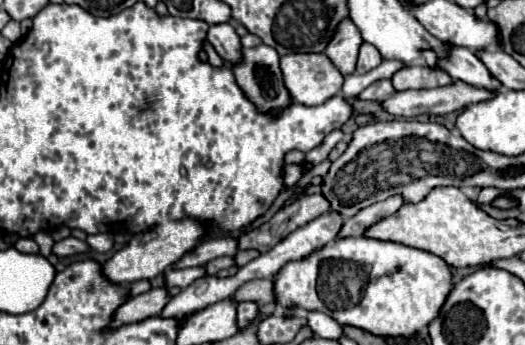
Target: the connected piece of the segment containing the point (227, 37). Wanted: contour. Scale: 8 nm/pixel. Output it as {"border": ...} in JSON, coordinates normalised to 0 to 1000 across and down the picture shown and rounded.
{"border":[[[425,64],[425,70],[398,75],[394,116],[406,128],[406,139],[425,174],[451,174],[451,139],[459,139],[459,128],[440,70]]]}

